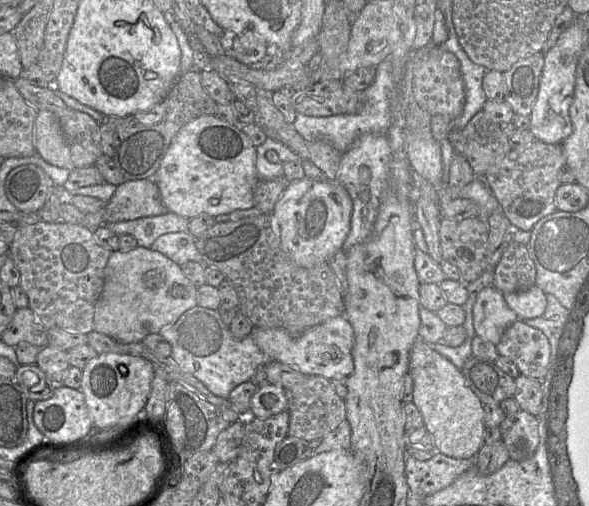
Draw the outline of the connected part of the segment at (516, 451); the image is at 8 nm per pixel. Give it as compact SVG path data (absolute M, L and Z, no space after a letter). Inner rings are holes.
M519 409L516 413L506 415L499 428L509 459L524 461L534 455L539 443L536 416Z

